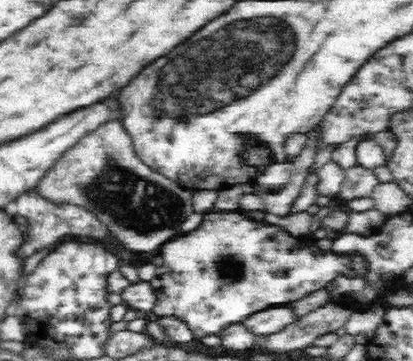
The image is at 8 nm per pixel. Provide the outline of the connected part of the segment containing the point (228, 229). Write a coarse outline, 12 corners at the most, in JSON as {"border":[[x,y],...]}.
{"border":[[240,209],[162,245],[160,318],[194,341],[300,300],[360,258]]}

